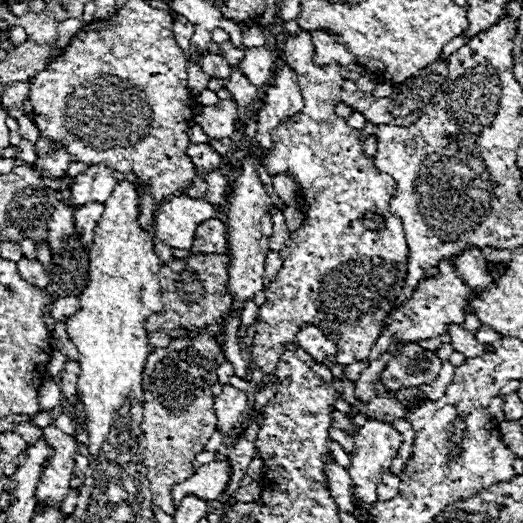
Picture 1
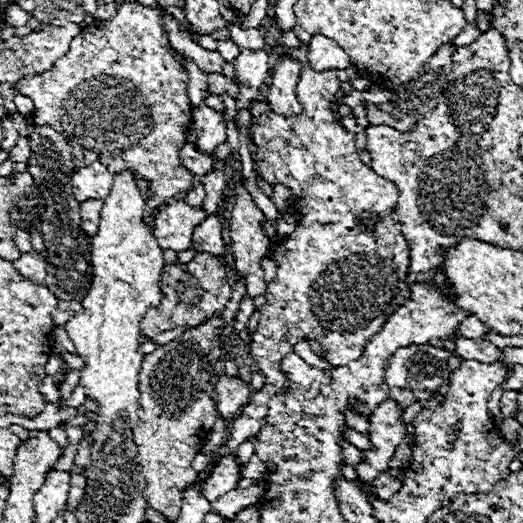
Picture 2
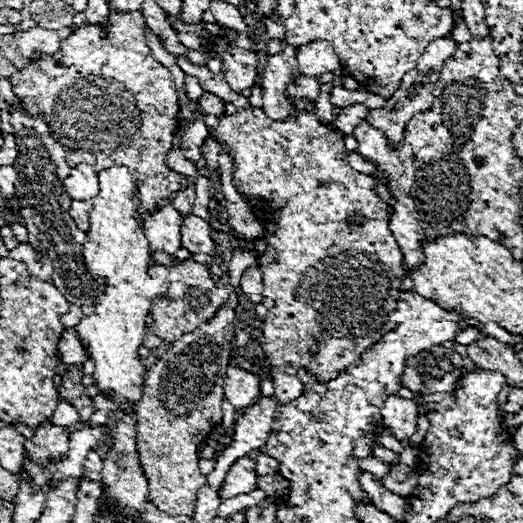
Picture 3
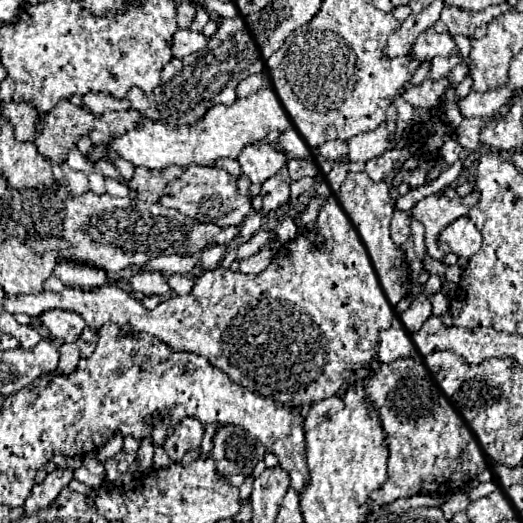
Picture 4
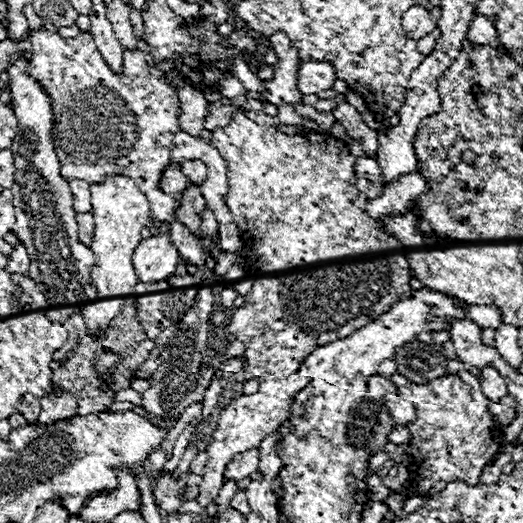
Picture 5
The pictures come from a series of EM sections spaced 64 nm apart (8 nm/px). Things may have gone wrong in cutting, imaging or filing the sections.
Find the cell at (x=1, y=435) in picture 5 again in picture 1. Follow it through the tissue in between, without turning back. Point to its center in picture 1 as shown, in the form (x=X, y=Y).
(x=9, y=445)

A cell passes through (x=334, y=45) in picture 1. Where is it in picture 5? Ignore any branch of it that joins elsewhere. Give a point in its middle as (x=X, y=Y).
(x=314, y=77)

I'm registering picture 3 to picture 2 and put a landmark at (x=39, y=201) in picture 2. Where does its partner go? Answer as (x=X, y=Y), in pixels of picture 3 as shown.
(x=30, y=200)

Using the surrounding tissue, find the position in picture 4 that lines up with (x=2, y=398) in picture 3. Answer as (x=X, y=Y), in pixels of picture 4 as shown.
(x=32, y=55)

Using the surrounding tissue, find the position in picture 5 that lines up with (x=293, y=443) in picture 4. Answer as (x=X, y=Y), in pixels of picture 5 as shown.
(x=442, y=304)

